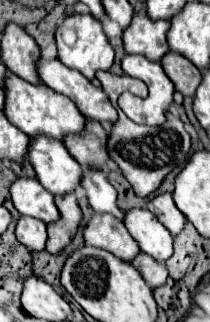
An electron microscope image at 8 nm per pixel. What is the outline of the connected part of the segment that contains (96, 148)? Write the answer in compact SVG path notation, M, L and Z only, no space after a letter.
M90 120L88 128L84 128L80 136L68 136L68 140L64 140L64 146L82 168L88 166L100 168L108 160L106 140L108 140L106 128L102 124L96 124L96 120Z

